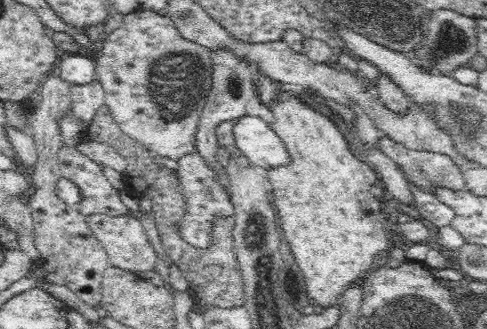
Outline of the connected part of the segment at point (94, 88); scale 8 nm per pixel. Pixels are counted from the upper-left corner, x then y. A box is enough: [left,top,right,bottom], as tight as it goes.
[68,79,104,127]

